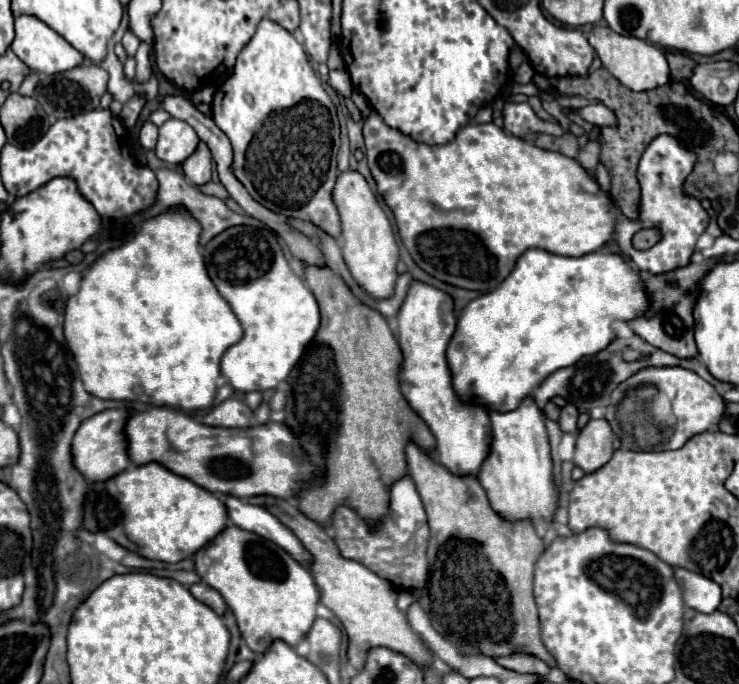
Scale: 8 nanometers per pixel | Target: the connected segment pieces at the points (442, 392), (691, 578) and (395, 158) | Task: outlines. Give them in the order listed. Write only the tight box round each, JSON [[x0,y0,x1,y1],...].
[[397,280,491,476],[675,568,721,614],[363,110,615,292]]

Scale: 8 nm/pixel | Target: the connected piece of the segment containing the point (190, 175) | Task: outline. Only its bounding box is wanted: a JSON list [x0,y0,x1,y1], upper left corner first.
[181,142,211,186]

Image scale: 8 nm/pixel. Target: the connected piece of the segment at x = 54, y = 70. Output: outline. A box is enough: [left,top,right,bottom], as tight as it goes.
[9,16,83,74]

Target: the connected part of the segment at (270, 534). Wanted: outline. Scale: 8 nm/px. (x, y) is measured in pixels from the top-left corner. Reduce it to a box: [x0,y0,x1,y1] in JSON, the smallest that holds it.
[225,496,313,568]

